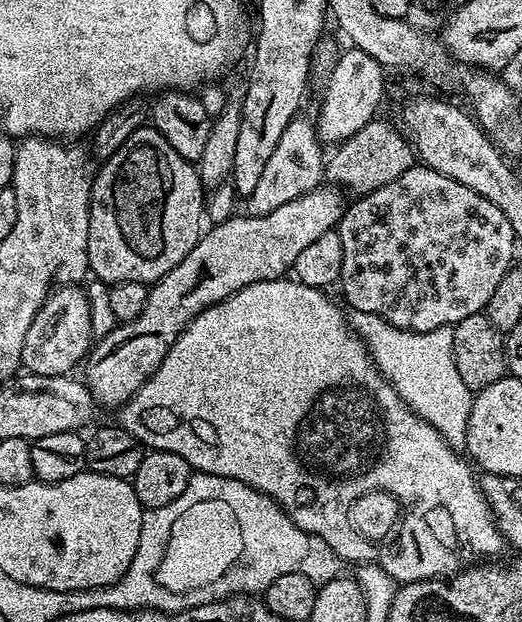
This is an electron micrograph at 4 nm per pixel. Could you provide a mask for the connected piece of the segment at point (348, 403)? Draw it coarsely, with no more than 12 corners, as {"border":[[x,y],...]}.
{"border":[[284,276],[118,411],[344,563],[505,547],[472,463]]}

